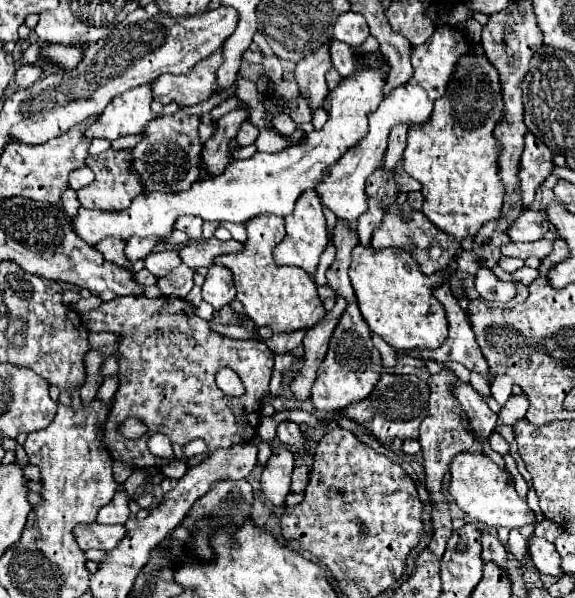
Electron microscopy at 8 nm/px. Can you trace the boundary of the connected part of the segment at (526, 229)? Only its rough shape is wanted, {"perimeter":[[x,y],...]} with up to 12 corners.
{"perimeter":[[524,210],[508,228],[512,242],[532,242],[548,232],[542,212]]}

